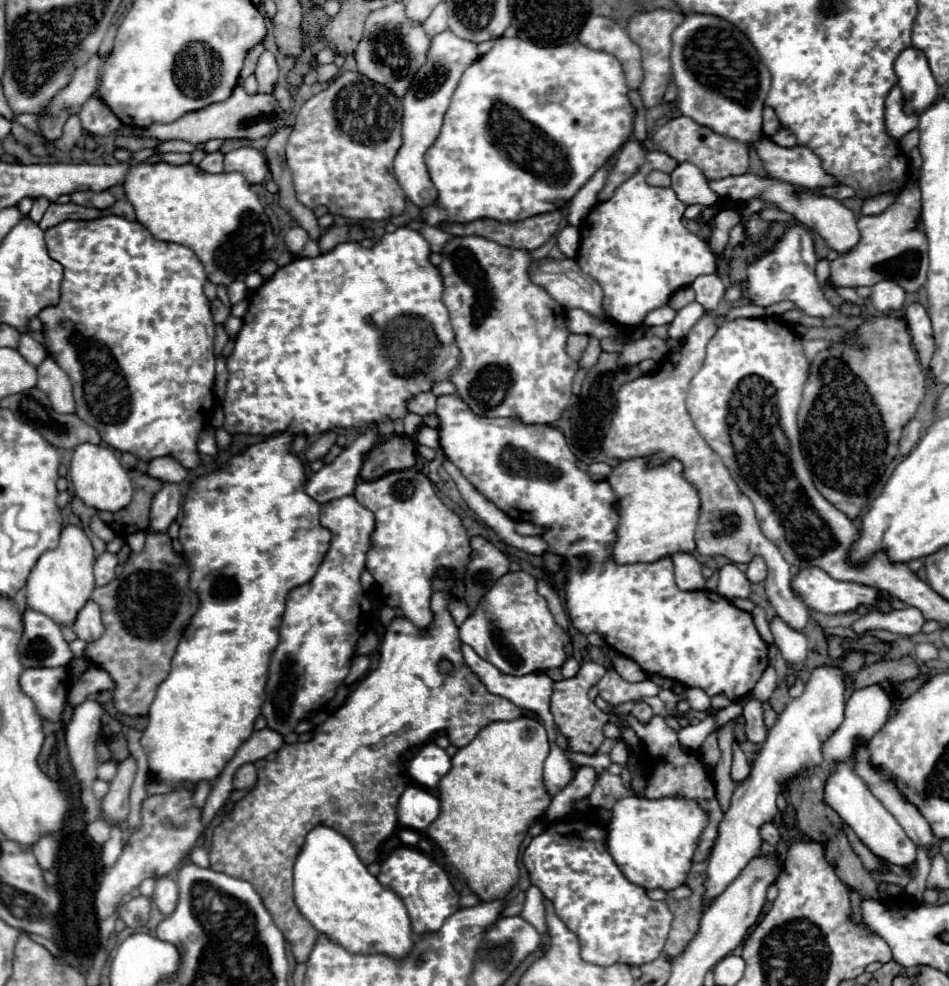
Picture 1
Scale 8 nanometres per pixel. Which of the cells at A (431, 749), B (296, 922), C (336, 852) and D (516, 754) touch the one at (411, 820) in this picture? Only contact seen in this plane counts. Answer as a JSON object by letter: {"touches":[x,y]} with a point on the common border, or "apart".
{"A":{"touches":[419,785]},"B":{"touches":[397,805]},"C":"apart","D":{"touches":[437,815]}}

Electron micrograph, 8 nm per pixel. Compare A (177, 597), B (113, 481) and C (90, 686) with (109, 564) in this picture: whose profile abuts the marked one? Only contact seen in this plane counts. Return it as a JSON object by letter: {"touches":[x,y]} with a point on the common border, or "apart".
{"A":{"touches":[107,583]},"B":"apart","C":"apart"}

